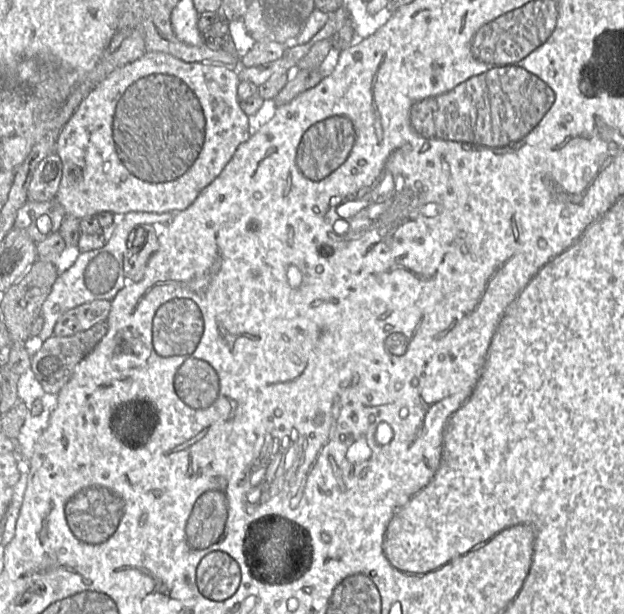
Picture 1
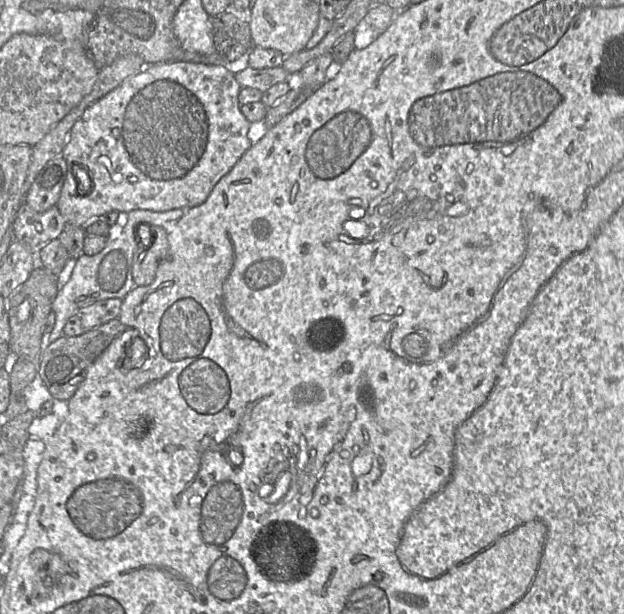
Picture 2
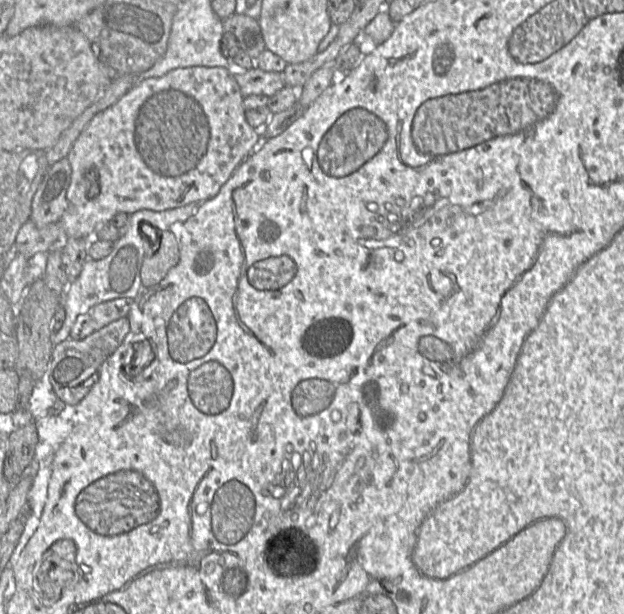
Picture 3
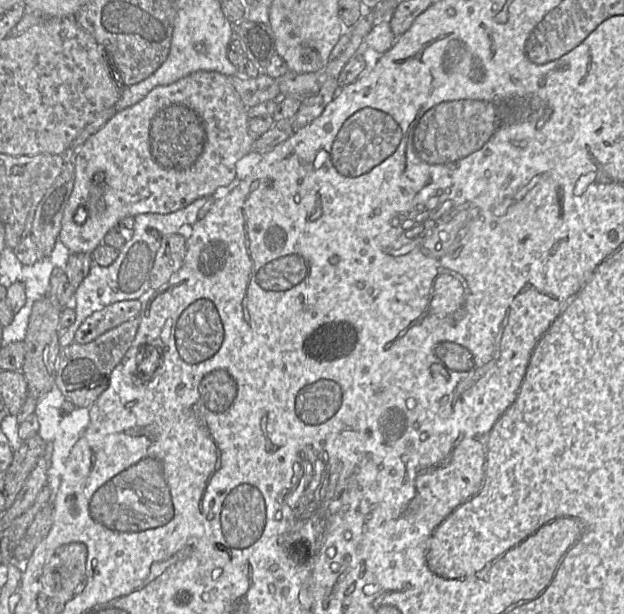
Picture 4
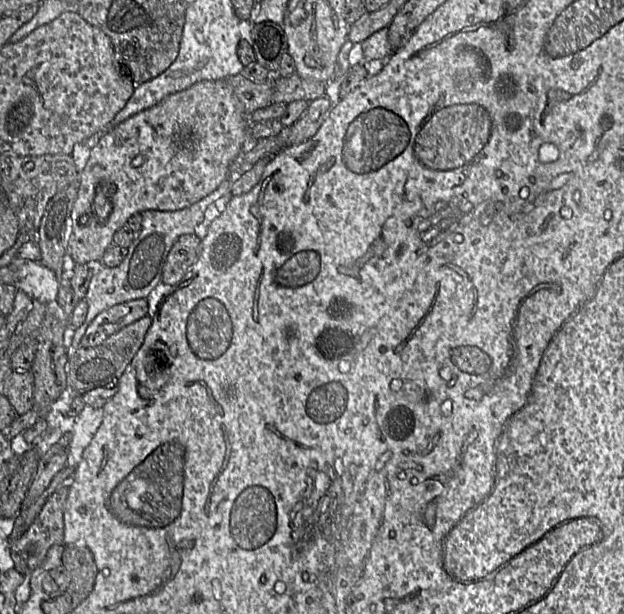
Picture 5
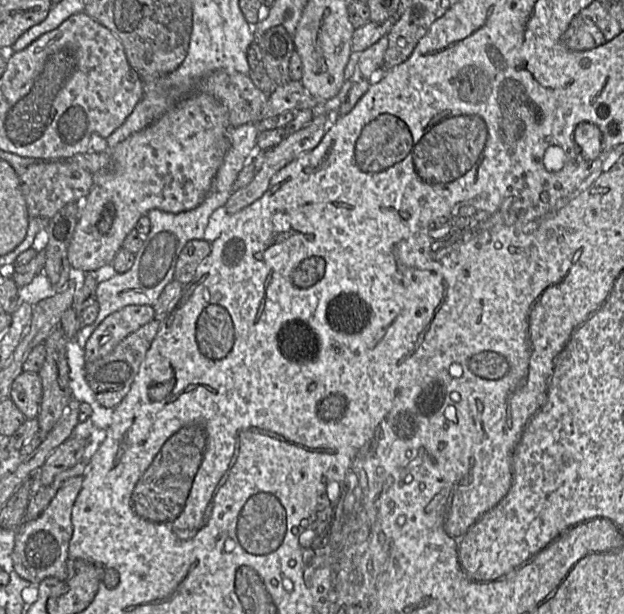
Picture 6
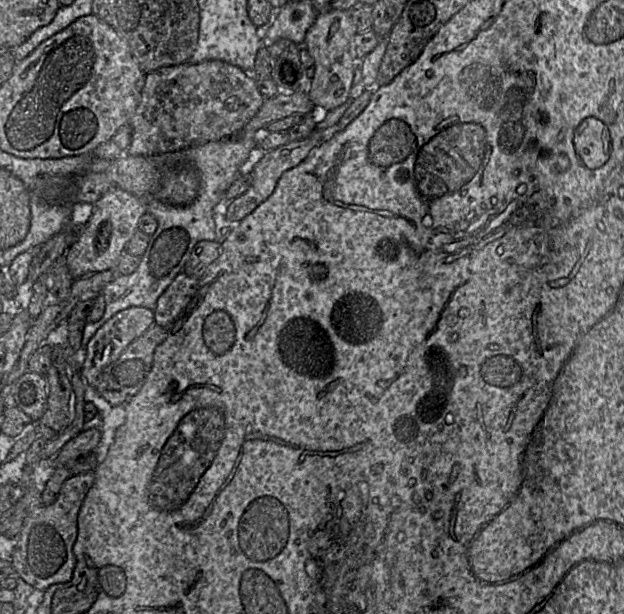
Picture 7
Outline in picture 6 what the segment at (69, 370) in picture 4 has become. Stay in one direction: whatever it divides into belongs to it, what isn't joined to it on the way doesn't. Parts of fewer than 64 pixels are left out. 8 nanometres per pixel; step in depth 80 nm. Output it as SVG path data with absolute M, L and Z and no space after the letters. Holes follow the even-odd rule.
M153 319L126 336L109 354L86 361L85 378L100 405L113 409L127 395L158 329L159 321Z

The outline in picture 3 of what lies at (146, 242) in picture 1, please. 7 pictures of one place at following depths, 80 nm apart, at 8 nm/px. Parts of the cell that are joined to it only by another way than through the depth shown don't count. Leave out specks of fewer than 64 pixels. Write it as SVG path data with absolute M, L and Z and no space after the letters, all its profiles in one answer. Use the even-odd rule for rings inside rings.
M142 223L141 232L150 241L147 253L140 270L143 287L157 285L180 259L178 239L172 226L169 230L156 230L150 224Z

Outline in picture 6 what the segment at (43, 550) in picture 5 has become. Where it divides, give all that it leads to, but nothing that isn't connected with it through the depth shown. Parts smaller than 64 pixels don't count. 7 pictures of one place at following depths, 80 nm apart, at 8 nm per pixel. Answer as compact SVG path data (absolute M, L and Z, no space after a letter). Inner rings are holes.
M83 476L72 477L65 481L49 506L38 518L23 522L17 528L12 560L14 570L23 579L33 584L39 584L49 577L60 581L67 580L69 543L73 534L71 514L73 505L82 488L82 482Z

